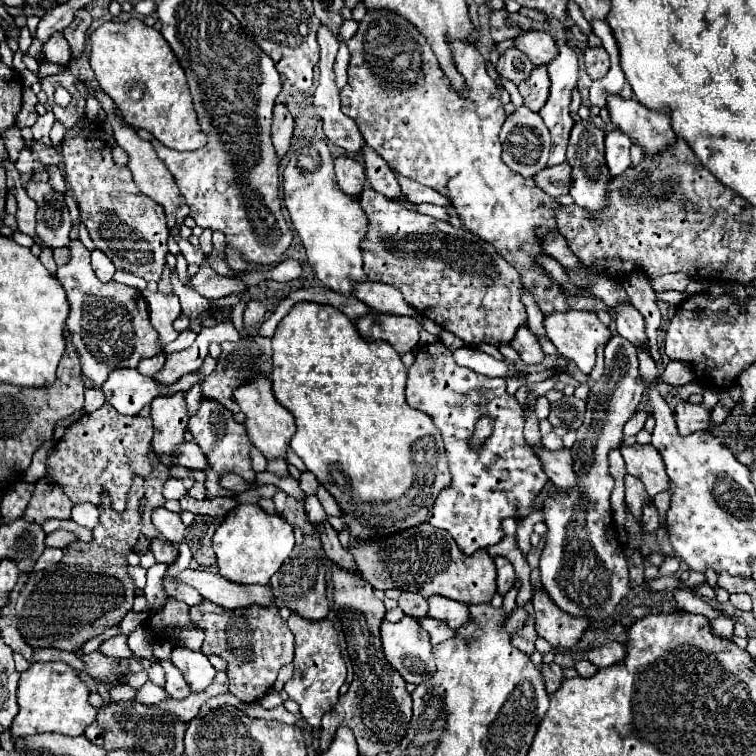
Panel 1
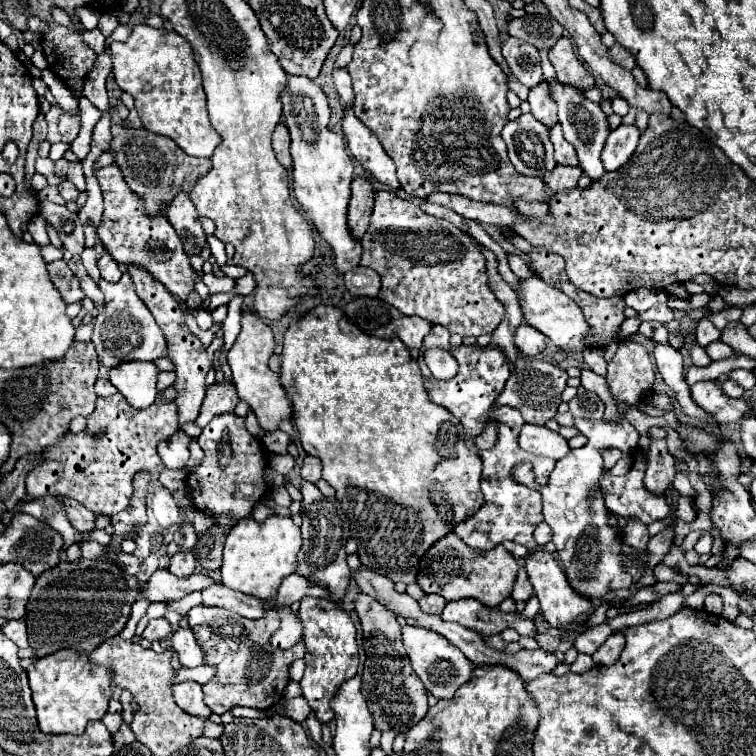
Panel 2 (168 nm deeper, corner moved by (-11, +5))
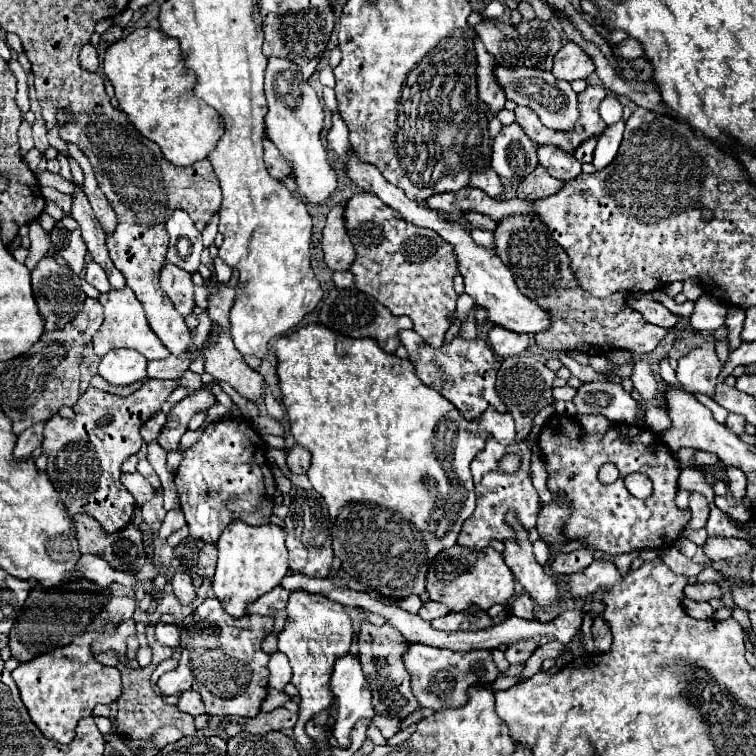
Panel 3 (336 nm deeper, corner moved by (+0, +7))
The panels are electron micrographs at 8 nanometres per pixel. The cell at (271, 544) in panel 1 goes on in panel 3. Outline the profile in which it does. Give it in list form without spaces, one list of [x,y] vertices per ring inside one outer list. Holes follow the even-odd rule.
[[[231,522],[219,542],[219,560],[213,576],[213,592],[219,598],[223,610],[235,618],[247,616],[245,608],[271,588],[275,588],[289,572],[285,532],[275,524],[249,526],[243,522]]]

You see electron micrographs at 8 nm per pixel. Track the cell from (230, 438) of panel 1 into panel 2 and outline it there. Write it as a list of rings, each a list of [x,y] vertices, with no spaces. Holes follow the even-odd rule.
[[[232,412],[218,414],[208,422],[198,436],[198,444],[204,450],[202,464],[188,476],[188,490],[194,500],[194,506],[210,516],[232,514],[232,522],[220,520],[218,526],[228,530],[238,518],[248,518],[252,506],[268,494],[264,482],[264,468],[268,464],[260,442],[246,430],[244,418]]]

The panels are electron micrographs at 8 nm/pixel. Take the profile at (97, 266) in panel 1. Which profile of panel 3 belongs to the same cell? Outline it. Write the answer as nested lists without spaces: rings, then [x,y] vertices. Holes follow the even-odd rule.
[[[95,262],[87,264],[87,268],[85,268],[85,280],[87,280],[91,286],[95,286],[101,294],[111,290],[111,286],[109,286],[109,282],[107,282],[105,272],[103,272],[103,270],[99,268],[99,264],[95,264]]]

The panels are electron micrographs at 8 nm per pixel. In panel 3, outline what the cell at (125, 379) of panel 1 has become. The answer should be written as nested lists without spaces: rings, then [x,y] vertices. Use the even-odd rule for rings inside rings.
[[[117,350],[117,352],[107,352],[101,358],[99,364],[99,374],[111,382],[111,384],[131,384],[135,380],[145,380],[147,378],[147,360],[133,350]]]

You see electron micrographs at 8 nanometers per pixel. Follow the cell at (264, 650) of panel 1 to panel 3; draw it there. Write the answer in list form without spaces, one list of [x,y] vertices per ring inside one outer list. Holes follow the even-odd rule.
[[[207,598],[193,614],[183,620],[179,666],[165,672],[157,686],[165,694],[195,690],[205,702],[207,714],[255,718],[261,702],[267,696],[267,662],[269,656],[261,650],[263,638],[273,632],[273,618],[269,616],[229,616],[217,598]]]

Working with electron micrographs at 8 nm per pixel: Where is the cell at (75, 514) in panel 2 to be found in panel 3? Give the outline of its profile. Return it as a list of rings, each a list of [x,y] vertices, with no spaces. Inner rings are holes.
[[[87,514],[73,516],[79,550],[83,554],[95,554],[107,560],[113,570],[137,574],[147,564],[147,554],[143,548],[141,530],[131,524],[121,532],[107,534],[97,520]]]

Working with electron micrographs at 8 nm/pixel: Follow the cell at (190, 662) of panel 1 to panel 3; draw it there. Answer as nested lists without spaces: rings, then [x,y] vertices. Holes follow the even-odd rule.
[[[159,622],[155,626],[155,638],[165,644],[165,646],[171,646],[171,648],[177,648],[179,646],[179,626],[177,624],[163,624]]]

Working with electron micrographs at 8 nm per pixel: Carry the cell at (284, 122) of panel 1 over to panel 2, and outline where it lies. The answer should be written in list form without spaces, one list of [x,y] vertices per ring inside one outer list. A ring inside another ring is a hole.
[[[284,120],[278,122],[274,136],[272,136],[272,148],[276,152],[278,162],[284,168],[292,166],[292,158],[290,158],[290,134],[288,134],[288,126],[284,126]]]

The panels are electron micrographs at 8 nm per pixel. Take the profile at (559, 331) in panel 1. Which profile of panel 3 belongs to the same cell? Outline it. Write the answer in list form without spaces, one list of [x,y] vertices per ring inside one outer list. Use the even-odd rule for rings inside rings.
[[[349,150],[349,170],[347,172],[349,172],[351,180],[359,188],[363,188],[365,192],[371,192],[377,198],[381,198],[387,206],[397,210],[403,216],[403,220],[409,220],[411,224],[415,224],[419,228],[429,228],[433,232],[439,232],[439,236],[453,246],[455,256],[457,256],[457,264],[459,264],[459,272],[465,278],[465,292],[475,300],[477,306],[487,310],[487,320],[489,322],[493,322],[495,326],[507,328],[511,332],[517,332],[517,334],[521,334],[521,332],[535,334],[535,332],[543,332],[543,330],[549,328],[549,324],[551,324],[549,322],[549,314],[543,308],[539,308],[533,300],[525,298],[519,292],[519,288],[515,286],[515,280],[513,280],[513,274],[509,272],[509,268],[499,260],[499,256],[493,250],[475,244],[471,234],[469,234],[469,230],[465,226],[457,224],[455,220],[447,218],[445,214],[433,212],[431,208],[421,206],[421,204],[409,200],[401,188],[389,184],[373,164],[361,162],[353,150]]]

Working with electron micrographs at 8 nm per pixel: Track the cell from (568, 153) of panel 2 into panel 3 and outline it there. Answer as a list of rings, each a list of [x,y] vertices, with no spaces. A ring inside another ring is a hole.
[[[539,146],[539,164],[549,172],[549,176],[563,182],[575,180],[581,174],[581,162],[575,156],[569,156],[553,146]]]

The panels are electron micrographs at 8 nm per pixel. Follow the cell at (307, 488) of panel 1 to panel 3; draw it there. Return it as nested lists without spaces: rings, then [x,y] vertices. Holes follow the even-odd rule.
[[[295,444],[289,452],[287,452],[287,466],[293,474],[305,474],[311,466],[311,454],[309,450],[305,450],[303,446]]]

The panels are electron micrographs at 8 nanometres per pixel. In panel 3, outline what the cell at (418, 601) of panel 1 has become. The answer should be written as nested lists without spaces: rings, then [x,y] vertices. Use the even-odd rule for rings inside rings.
[[[427,602],[419,610],[419,616],[423,620],[427,620],[427,622],[431,622],[431,620],[435,620],[439,616],[445,616],[445,614],[449,614],[449,608],[445,608],[445,604],[439,604],[439,602]]]

